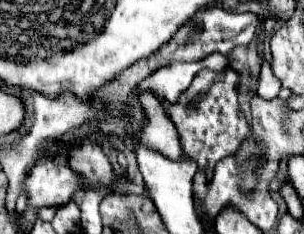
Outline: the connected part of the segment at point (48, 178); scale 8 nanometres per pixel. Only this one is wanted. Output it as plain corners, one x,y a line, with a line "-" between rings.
42,157
22,181
22,189
28,193
28,205
34,209
60,207
74,193
82,191
80,183
82,179
68,165

